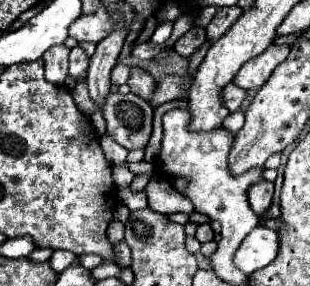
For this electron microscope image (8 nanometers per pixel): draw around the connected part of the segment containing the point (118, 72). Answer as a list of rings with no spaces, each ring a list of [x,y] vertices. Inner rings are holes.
[[[116,64],[111,70],[110,80],[118,86],[127,83],[130,76],[130,67],[124,64]]]

